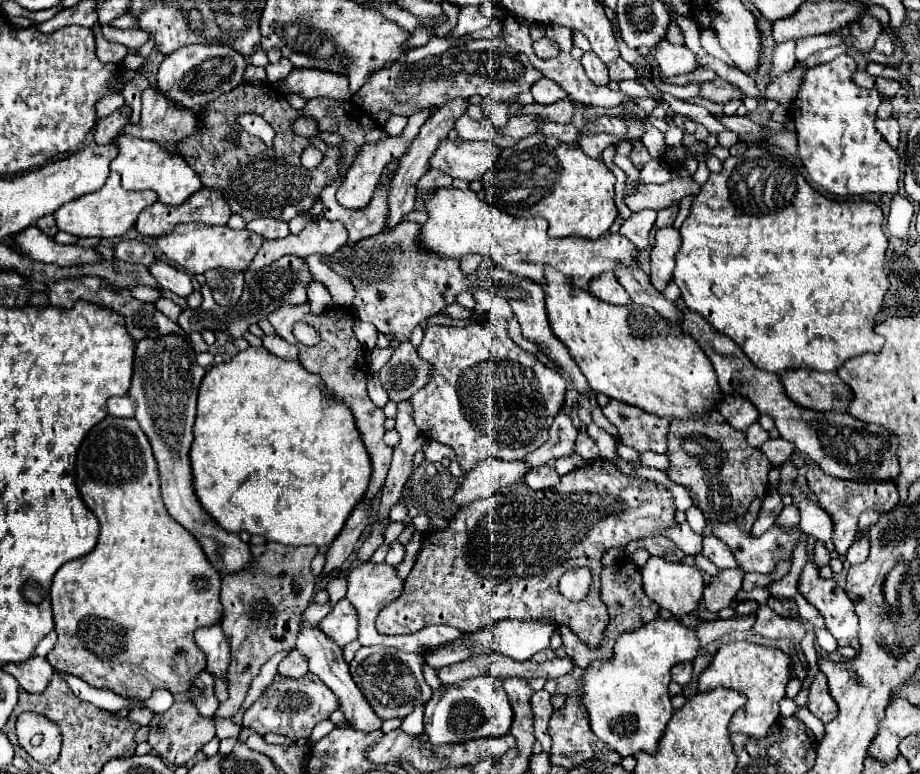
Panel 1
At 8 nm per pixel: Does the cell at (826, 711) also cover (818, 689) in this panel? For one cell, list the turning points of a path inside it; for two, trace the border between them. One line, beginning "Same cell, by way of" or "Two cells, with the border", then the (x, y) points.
Same cell, by way of (822, 698)

